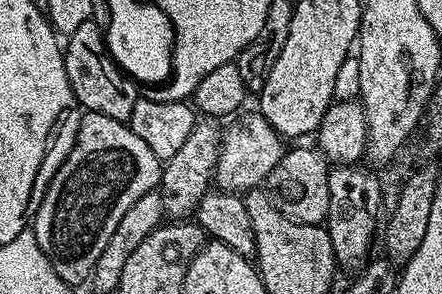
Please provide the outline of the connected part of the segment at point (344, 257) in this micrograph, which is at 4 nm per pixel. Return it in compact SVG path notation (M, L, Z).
M341 163L330 169L328 212L324 225L332 240L334 261L339 267L347 266L348 269L357 271L371 257L370 245L373 242L375 245L376 231L380 226L376 216L384 200L381 179L375 174L377 173L369 167L357 163Z

